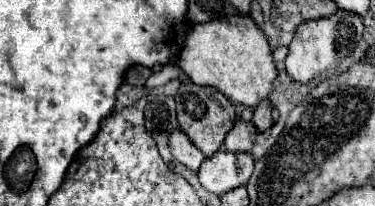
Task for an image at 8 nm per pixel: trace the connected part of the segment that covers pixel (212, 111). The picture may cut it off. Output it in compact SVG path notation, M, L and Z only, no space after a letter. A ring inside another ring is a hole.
M183 83L179 87L179 93L175 95L177 101L177 121L179 121L179 129L191 139L191 143L205 155L213 155L221 149L225 135L233 129L235 121L237 121L237 107L221 93L217 93L215 89L209 87L199 87L189 83ZM199 133L207 133L207 135L199 135Z

